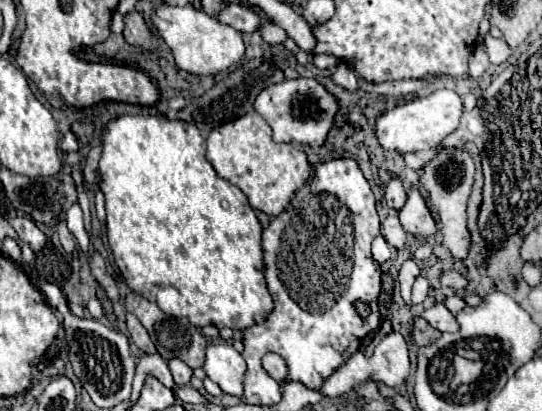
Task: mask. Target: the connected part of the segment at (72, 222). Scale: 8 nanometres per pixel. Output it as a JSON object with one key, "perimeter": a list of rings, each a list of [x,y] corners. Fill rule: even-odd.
{"perimeter":[[[73,204],[69,210],[67,210],[67,228],[69,228],[69,232],[77,238],[77,242],[79,242],[79,248],[85,252],[85,254],[89,254],[89,234],[85,232],[85,228],[83,228],[83,214],[81,214],[81,208],[79,208],[79,204]]]}

